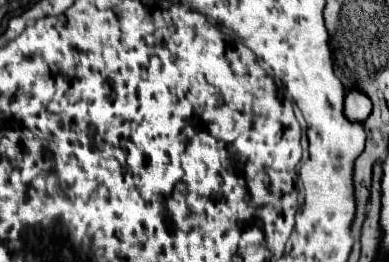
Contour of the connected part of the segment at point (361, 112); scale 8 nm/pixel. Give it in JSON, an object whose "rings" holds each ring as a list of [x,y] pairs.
{"rings":[[[351,89],[345,97],[345,117],[351,121],[365,121],[373,109],[371,99],[359,89]]]}

